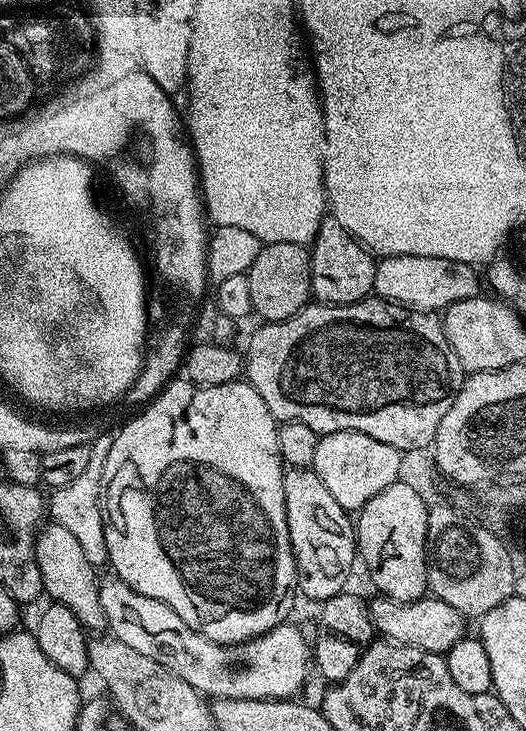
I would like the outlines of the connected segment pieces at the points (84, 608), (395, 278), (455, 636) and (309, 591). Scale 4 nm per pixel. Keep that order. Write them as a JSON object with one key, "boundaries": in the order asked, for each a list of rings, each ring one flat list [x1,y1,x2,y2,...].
{"boundaries":[[[48,522,41,527,36,538,36,557,38,570,42,570,43,595,49,601,66,606,74,618,89,633,100,634,107,629,106,613,102,611,100,580,96,572,97,565,91,564,82,550,82,545,66,530,66,526]],[[422,255,385,256,377,261,373,291,381,299,405,307,440,312,456,301,464,301,481,293,482,280,481,277,479,280,476,272,473,265,454,262,452,259,426,258]],[[376,598,376,601,371,601,370,611,373,629,381,637,418,650,446,654,450,646,454,646,454,642,464,639,466,635,465,616,454,610,454,606,435,598,415,600,409,604,400,604,396,600,387,598]],[[288,468,284,473,286,526,296,563,296,586,301,597,323,602,349,587,348,575,358,564,354,520,345,512,330,490,322,486,322,478,311,468]]]}

